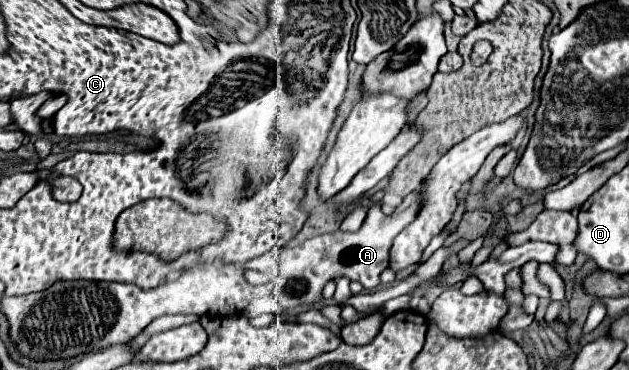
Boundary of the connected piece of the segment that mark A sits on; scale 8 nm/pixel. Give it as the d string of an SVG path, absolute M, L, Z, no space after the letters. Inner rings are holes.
M415 190L405 196L405 200L395 208L391 216L385 216L379 206L373 206L367 212L363 226L353 234L337 230L331 234L309 238L299 246L285 246L281 250L277 276L271 282L271 294L277 298L279 308L293 310L297 306L309 306L313 302L319 302L323 298L321 296L323 286L337 276L347 276L351 280L357 280L367 290L377 288L379 274L389 266L389 248L393 244L393 238L407 224L411 224L411 220L417 218L421 206L423 206L421 194Z

